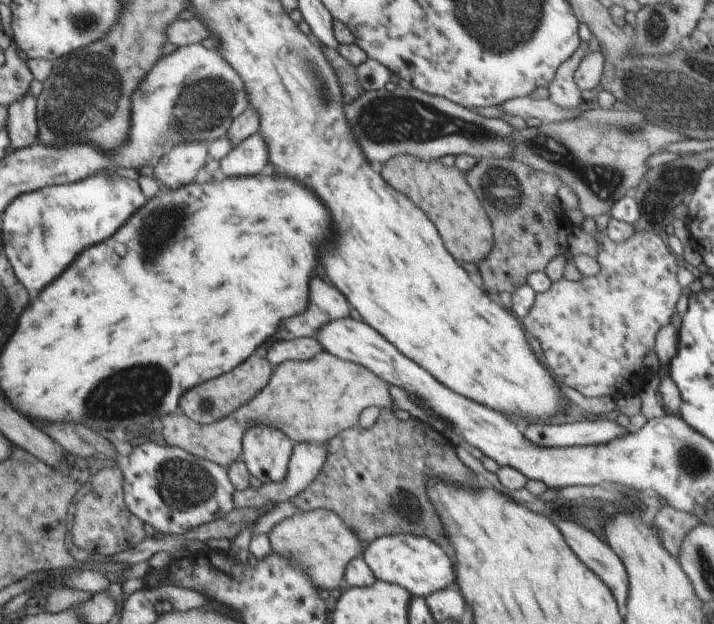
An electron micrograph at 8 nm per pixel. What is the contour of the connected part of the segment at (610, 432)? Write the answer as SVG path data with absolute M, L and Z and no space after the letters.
M605 416L594 422L574 422L574 424L532 424L528 426L526 438L534 440L538 446L588 446L588 444L608 444L614 438L629 434L631 428L624 428L617 421Z

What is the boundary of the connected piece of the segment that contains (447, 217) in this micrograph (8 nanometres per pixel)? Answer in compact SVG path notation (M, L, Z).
M398 154L384 164L382 178L428 214L436 224L445 248L456 261L478 264L491 254L495 242L491 219L458 168L444 166L439 160L424 162L408 154Z

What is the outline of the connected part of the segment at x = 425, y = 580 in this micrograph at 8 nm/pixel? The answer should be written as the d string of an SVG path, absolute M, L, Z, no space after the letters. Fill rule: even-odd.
M401 533L376 538L364 549L362 557L377 580L398 584L419 598L426 599L432 592L440 592L454 582L448 554L436 542L421 535Z

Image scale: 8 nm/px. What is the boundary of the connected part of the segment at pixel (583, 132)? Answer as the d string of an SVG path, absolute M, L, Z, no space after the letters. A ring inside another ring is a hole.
M593 104L574 120L512 132L510 159L558 176L563 185L570 186L576 194L581 212L586 217L596 218L609 212L618 200L628 195L628 190L637 189L656 155L665 153L670 144L687 139L681 131L672 132L648 122L644 114L604 109Z

